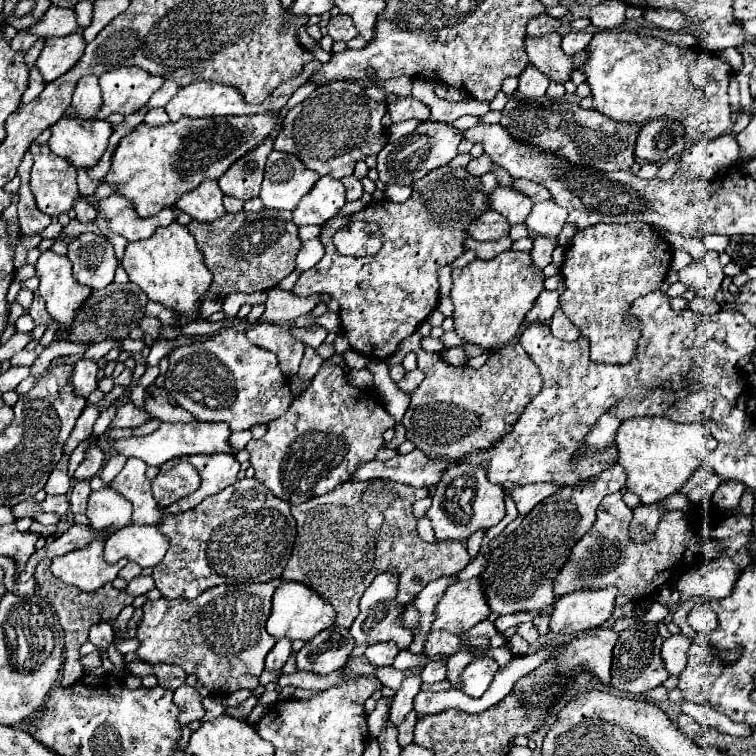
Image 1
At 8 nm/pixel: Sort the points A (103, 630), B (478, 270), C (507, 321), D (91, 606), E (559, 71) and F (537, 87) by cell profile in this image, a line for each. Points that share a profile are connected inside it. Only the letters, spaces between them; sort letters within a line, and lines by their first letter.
A
B C
D
E
F

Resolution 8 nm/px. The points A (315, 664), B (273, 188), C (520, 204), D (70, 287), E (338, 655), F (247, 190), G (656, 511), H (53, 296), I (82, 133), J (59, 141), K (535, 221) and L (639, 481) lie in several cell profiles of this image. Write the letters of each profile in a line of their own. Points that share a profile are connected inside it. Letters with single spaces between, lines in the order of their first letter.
A E
B
C
D H
F
G
I J
K
L

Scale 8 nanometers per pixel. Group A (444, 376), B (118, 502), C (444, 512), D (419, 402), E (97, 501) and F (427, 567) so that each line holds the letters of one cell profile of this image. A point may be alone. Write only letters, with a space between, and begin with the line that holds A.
A D
B E
C
F

